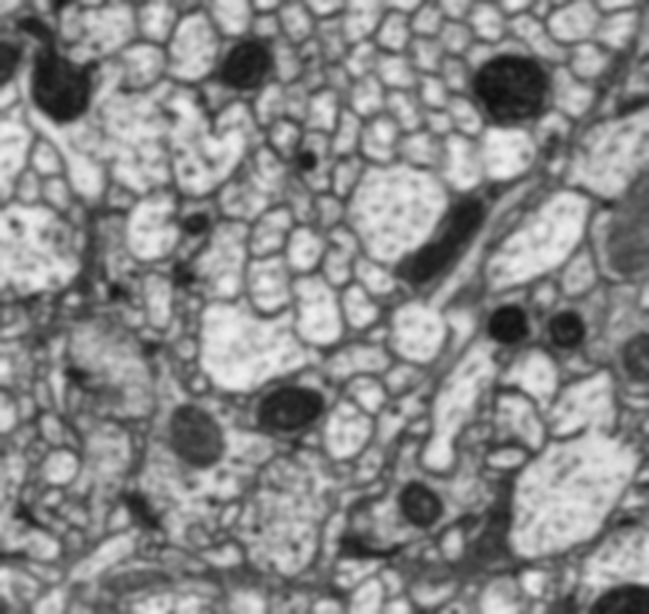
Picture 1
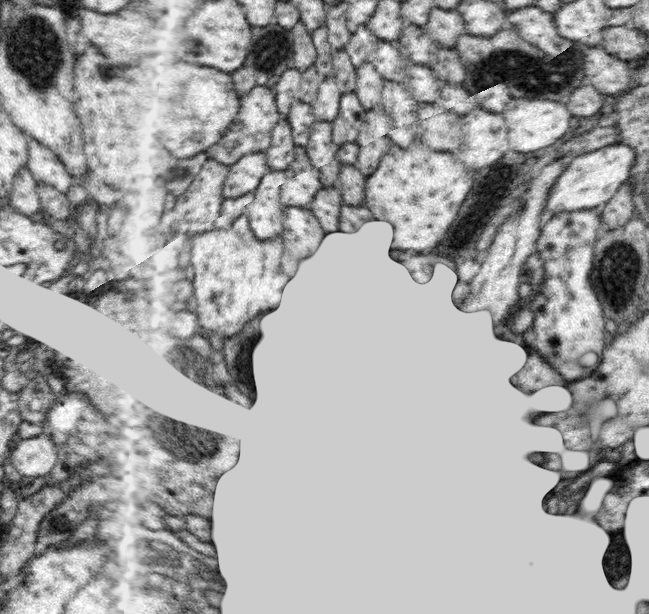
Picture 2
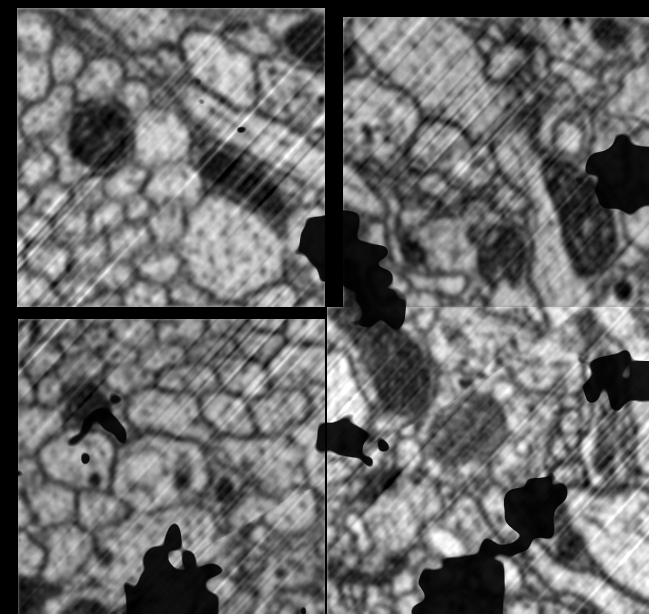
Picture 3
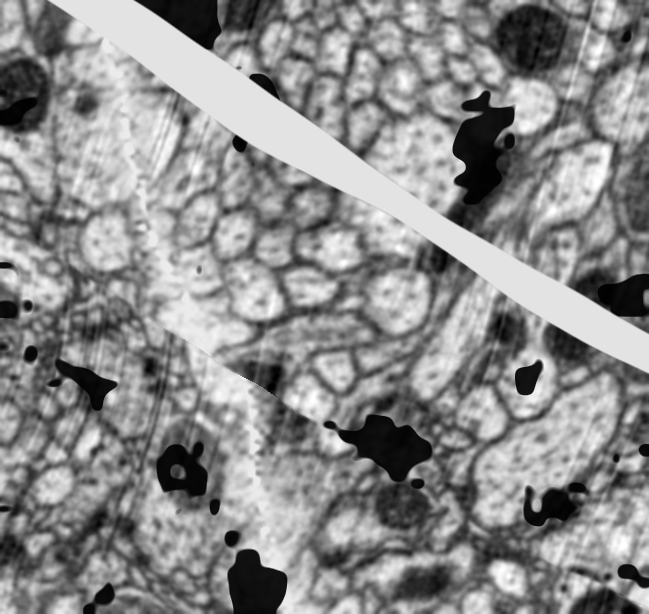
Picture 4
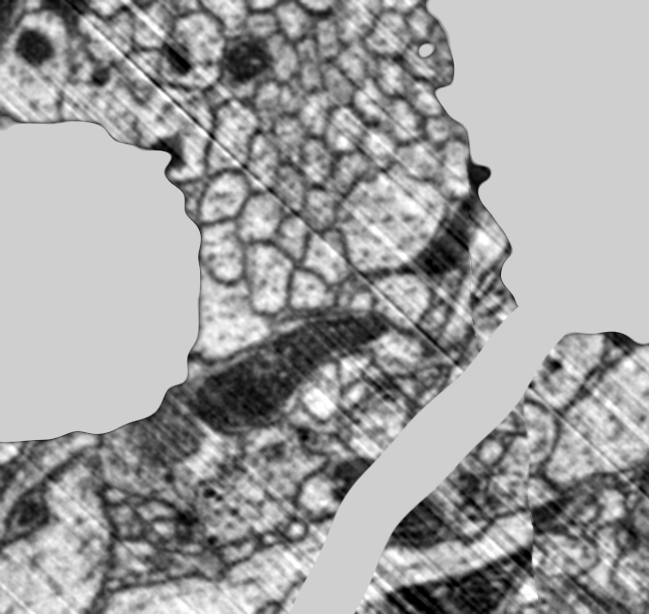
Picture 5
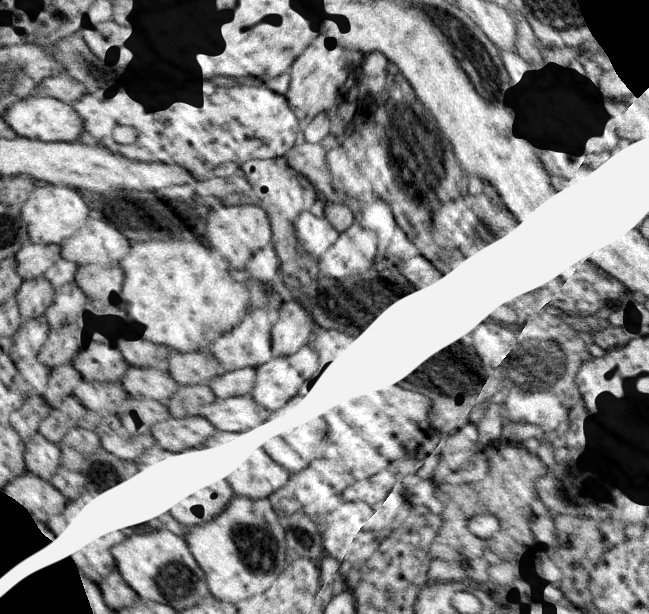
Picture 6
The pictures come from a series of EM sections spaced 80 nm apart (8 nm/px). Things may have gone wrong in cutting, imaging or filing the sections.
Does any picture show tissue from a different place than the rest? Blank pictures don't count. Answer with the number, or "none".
none

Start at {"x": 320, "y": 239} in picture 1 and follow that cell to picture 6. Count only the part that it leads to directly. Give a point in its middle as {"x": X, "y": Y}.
{"x": 239, "y": 414}

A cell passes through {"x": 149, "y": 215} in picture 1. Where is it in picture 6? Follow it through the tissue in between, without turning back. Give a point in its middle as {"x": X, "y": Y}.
{"x": 348, "y": 528}

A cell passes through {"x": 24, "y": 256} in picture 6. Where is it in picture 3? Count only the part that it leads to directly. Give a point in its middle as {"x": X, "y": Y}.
{"x": 129, "y": 178}

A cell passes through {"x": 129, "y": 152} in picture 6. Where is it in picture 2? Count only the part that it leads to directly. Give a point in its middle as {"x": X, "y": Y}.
{"x": 570, "y": 321}

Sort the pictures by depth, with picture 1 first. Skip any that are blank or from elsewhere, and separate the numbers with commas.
1, 4, 2, 3, 5, 6

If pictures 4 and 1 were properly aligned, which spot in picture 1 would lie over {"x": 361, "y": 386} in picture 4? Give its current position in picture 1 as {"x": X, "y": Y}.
{"x": 398, "y": 405}

